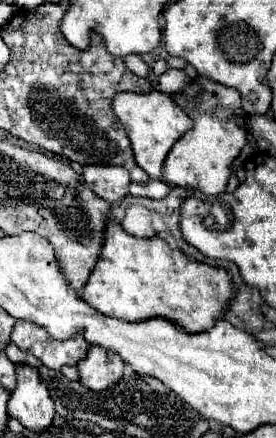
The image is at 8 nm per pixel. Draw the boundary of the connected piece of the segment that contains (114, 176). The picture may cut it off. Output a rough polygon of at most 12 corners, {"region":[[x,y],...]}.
{"region":[[84,166],[92,192],[118,204],[130,176],[122,166]]}

